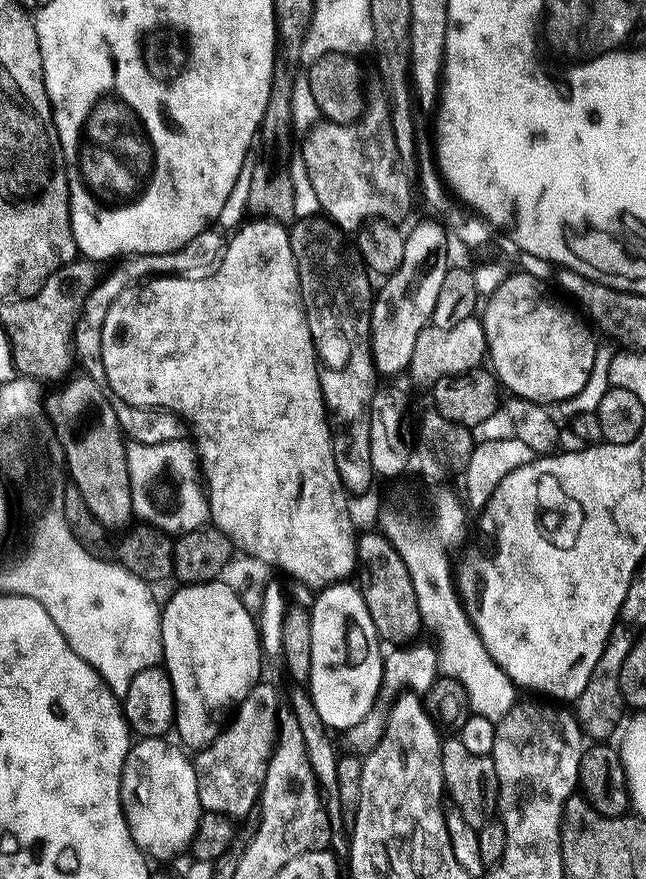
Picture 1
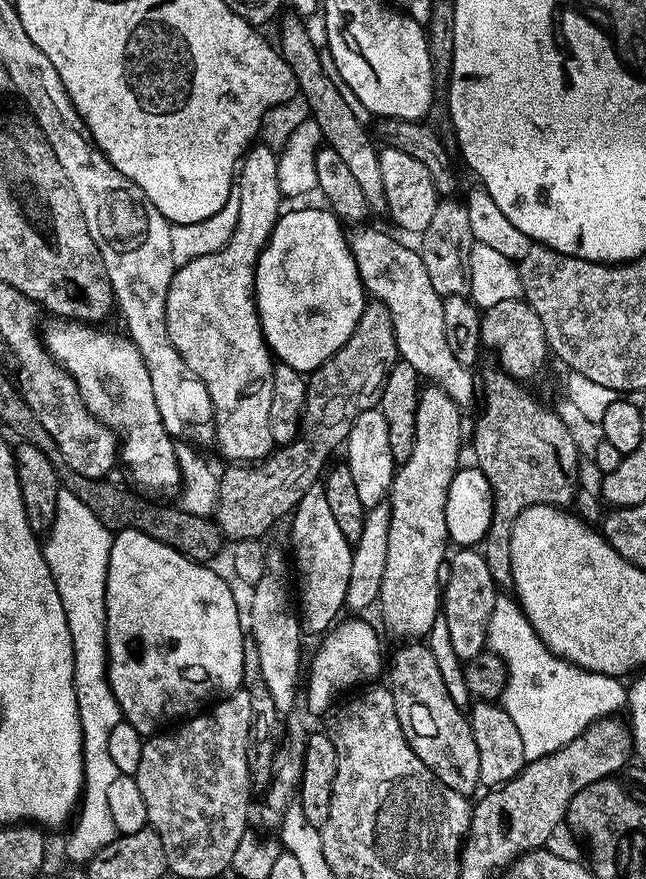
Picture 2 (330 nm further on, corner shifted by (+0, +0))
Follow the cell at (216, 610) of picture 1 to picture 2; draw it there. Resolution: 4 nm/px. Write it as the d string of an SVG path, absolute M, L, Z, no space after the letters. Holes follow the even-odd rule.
M121 528L119 531L113 535L112 545L110 546L110 558L108 559L108 573L106 574L106 626L108 627L108 685L110 690L114 694L114 698L118 702L120 707L120 715L125 721L128 722L134 730L140 732L142 737L147 738L150 736L157 735L161 730L167 729L169 726L175 725L177 722L183 722L191 717L199 716L205 711L209 706L221 701L225 696L233 696L235 692L241 691L244 682L244 650L246 647L246 641L244 641L244 636L246 640L246 628L243 624L240 625L242 621L242 615L239 612L238 606L235 605L234 595L232 595L230 586L223 580L221 576L216 574L208 567L207 563L191 560L189 556L183 556L178 550L174 550L170 546L166 546L162 542L158 542L154 538L150 538L150 534L145 532L139 532L133 528Z

